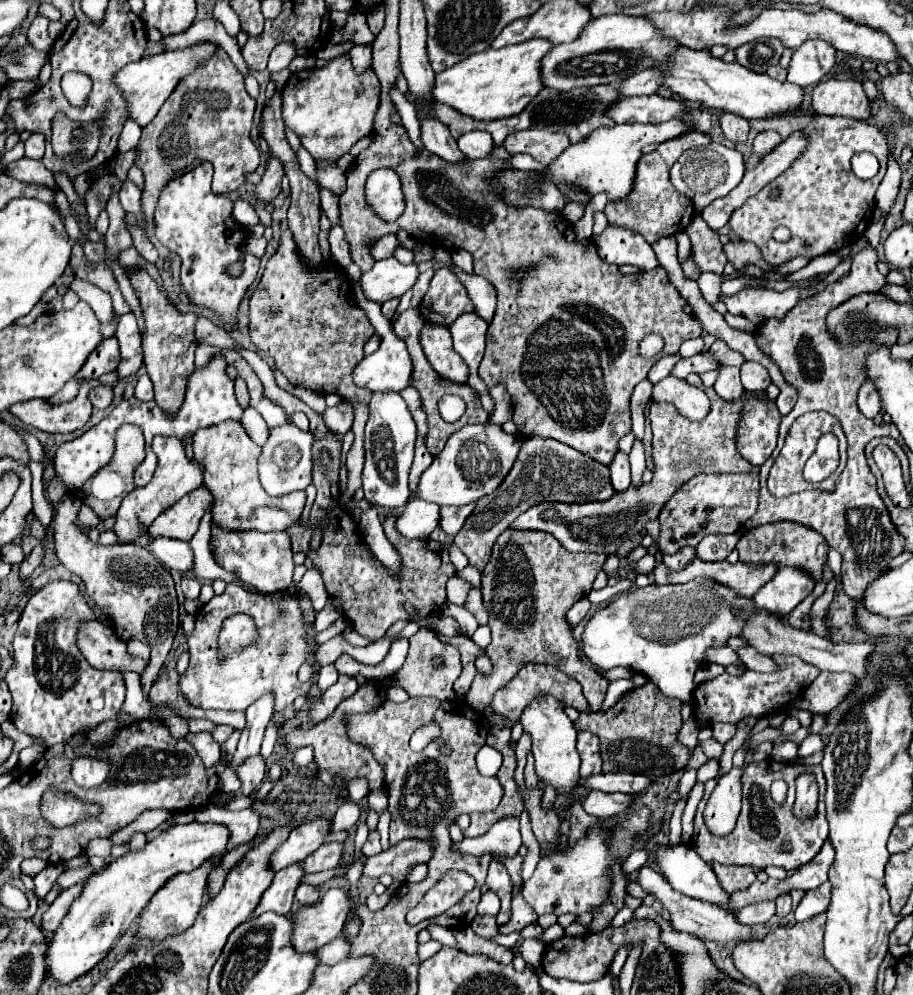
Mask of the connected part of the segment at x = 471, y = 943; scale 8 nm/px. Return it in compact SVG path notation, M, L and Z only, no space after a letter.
M469 926L467 928L453 928L453 934L455 934L463 952L479 952L479 954L491 956L499 962L513 960L513 956L515 956L511 948L503 948L503 946L491 942L491 940L485 940L485 938L477 936Z

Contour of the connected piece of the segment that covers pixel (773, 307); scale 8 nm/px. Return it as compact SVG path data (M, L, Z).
M793 286L785 292L767 290L767 288L745 288L729 298L721 296L729 314L743 316L751 322L765 322L767 318L781 320L797 302L799 302L799 286Z

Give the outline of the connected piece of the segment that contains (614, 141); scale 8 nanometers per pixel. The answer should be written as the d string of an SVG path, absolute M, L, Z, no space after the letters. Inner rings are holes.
M669 120L661 124L617 124L613 128L597 128L587 140L571 144L549 168L545 180L565 180L587 190L589 196L597 192L607 192L609 200L623 198L635 180L635 168L641 158L641 148L647 144L661 144L695 130L691 122Z

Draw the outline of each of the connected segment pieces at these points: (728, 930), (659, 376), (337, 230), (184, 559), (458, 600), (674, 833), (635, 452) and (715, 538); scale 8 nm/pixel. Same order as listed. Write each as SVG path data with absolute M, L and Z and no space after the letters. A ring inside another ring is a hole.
M643 866L637 874L637 882L653 896L657 896L657 900L671 912L671 924L675 924L675 928L681 928L685 932L691 932L693 936L699 936L703 940L715 940L719 944L739 944L741 940L749 940L749 926L743 926L739 924L731 914L723 912L721 908L715 908L713 904L707 904L707 902L695 902L691 900L689 896L683 896L681 892L673 890L671 884L667 884L667 880L651 870L649 866Z
M673 354L673 356L663 356L651 370L649 370L649 376L647 376L647 380L651 382L651 384L657 384L657 382L661 382L663 378L667 378L669 374L671 374L671 370L673 370L673 366L675 366L675 362L679 360L679 356L677 354Z
M333 226L333 228L331 228L329 244L331 244L331 260L333 260L339 268L347 268L349 262L351 262L351 256L349 256L347 242L343 240L343 230L341 230L341 226Z
M151 538L151 552L171 570L191 572L193 570L193 548L189 542L179 542L171 538Z
M459 576L457 578L449 578L447 582L447 600L451 604L457 604L457 606L465 606L465 600L467 600L467 594L473 586L467 582L467 580L461 580Z
M677 802L673 818L671 818L671 832L669 832L669 844L677 846L681 840L681 812L683 812L685 802Z
M635 442L633 450L629 454L631 460L631 483L633 486L641 486L643 480L643 470L645 470L645 452L643 452L643 442Z
M742 527L737 534L711 534L705 536L699 544L697 544L697 558L705 560L705 562L717 562L717 560L725 560L729 556L729 552L735 548L737 540L741 538L745 528Z

